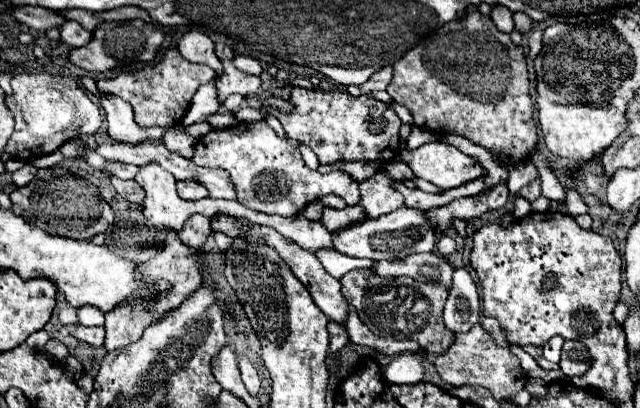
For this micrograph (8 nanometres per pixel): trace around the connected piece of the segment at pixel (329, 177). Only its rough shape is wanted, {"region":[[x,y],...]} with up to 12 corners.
{"region":[[264,121],[214,129],[190,159],[230,173],[236,201],[294,217],[322,195],[358,203]]}

